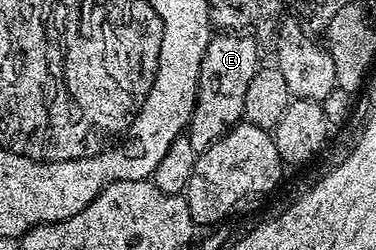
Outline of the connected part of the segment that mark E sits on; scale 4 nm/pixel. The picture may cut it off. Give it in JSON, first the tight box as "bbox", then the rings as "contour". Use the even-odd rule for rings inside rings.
{"bbox":[188,34,258,152],"contour":[[[214,34],[204,50],[204,58],[200,62],[200,78],[198,79],[198,97],[194,99],[194,109],[190,115],[188,135],[192,146],[198,152],[204,151],[212,142],[219,140],[229,128],[243,119],[244,94],[248,94],[248,82],[258,73],[258,44],[250,34]]]}

